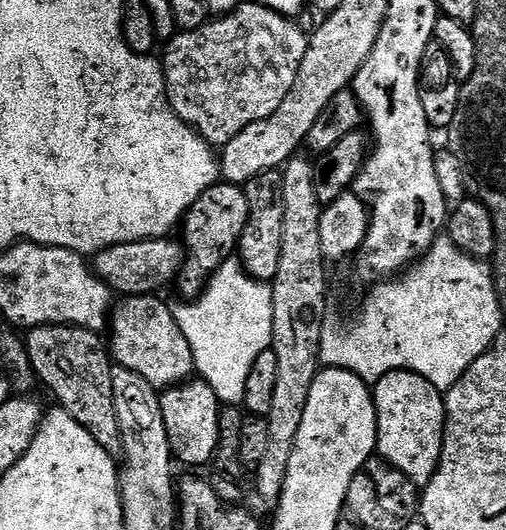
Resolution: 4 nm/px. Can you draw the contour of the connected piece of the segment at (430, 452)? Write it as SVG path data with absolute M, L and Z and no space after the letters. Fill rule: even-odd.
M413 371L387 373L372 384L371 390L377 414L376 454L411 480L414 488L425 488L441 459L445 440L444 394Z

